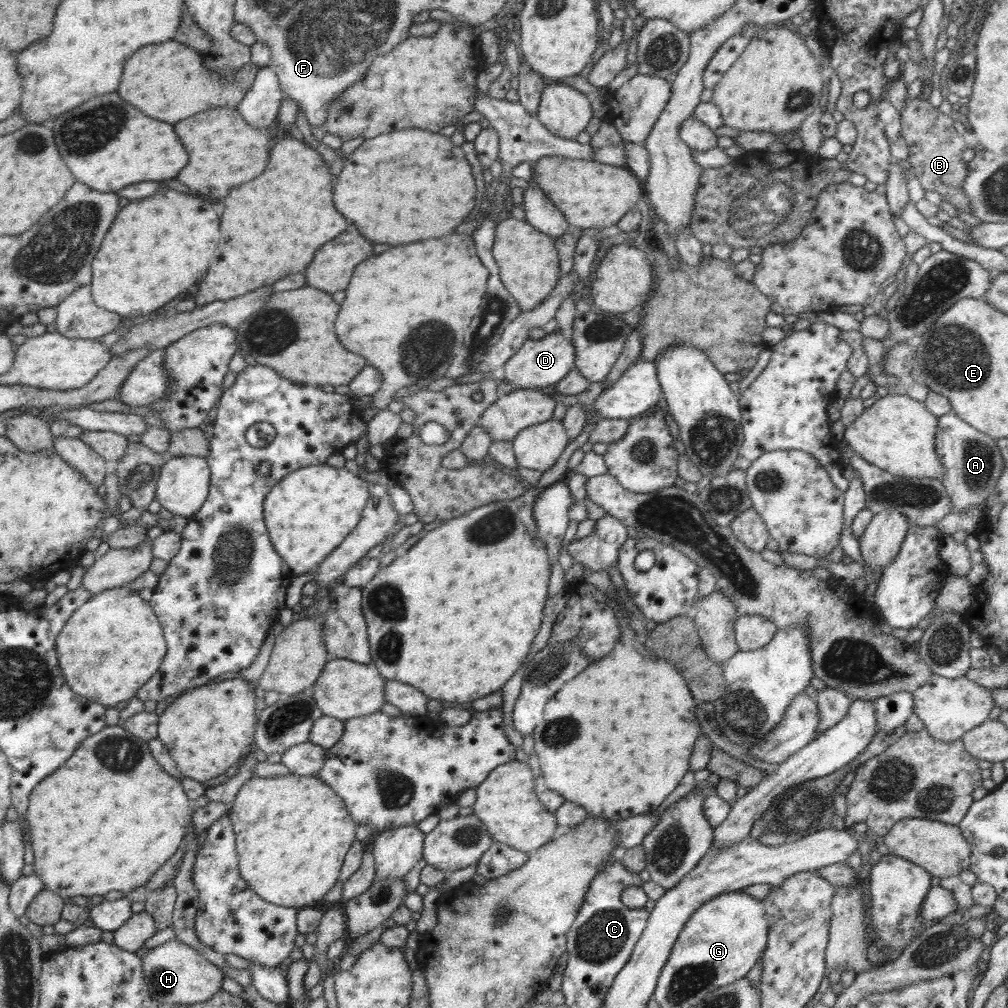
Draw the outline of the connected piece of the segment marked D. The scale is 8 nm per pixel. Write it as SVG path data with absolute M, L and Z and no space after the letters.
M552 328L542 339L528 339L505 362L504 379L512 388L540 390L543 386L556 384L562 380L576 366L576 347L572 343L570 334L562 329Z

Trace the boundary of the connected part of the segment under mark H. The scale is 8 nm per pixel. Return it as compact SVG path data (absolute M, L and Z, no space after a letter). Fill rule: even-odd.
M168 938L152 946L142 958L142 972L148 992L161 1004L191 1005L203 1003L222 989L223 971L206 960L195 948Z

